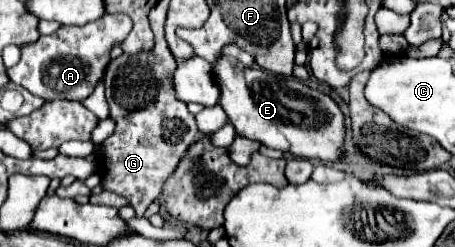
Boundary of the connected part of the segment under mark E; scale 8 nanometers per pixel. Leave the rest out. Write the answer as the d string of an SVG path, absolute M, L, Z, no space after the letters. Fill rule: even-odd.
M221 57L215 65L215 77L221 89L221 107L225 109L229 121L237 129L237 135L259 141L265 147L291 153L293 157L303 159L321 159L321 161L339 161L343 157L343 139L345 139L345 115L339 105L325 93L305 85L295 75L281 77L263 69L249 69L249 75L243 75L241 69L233 65L231 59Z

